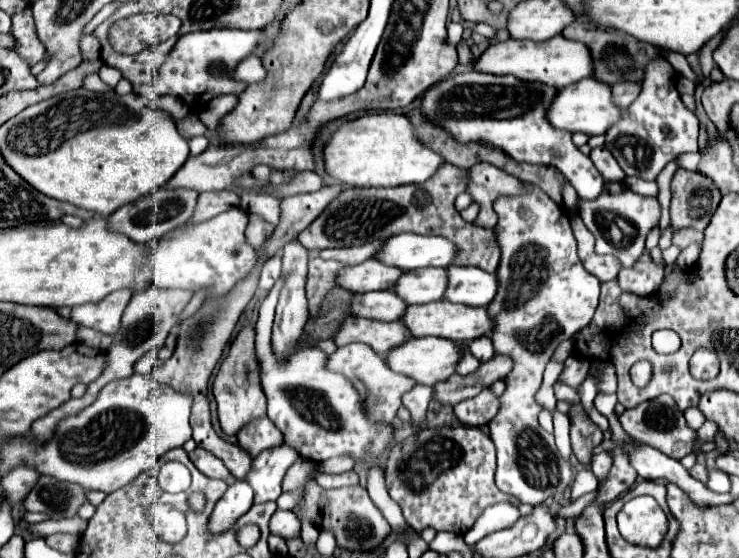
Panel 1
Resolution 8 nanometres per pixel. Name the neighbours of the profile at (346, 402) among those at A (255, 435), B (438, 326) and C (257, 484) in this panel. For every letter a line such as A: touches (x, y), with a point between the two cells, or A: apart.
A: touches (277, 427)
B: apart
C: touches (293, 448)

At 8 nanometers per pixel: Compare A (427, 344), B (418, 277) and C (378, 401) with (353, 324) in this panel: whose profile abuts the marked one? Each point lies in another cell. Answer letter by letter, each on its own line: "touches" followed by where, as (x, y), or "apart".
A: touches (397, 346)
B: apart
C: touches (365, 344)

